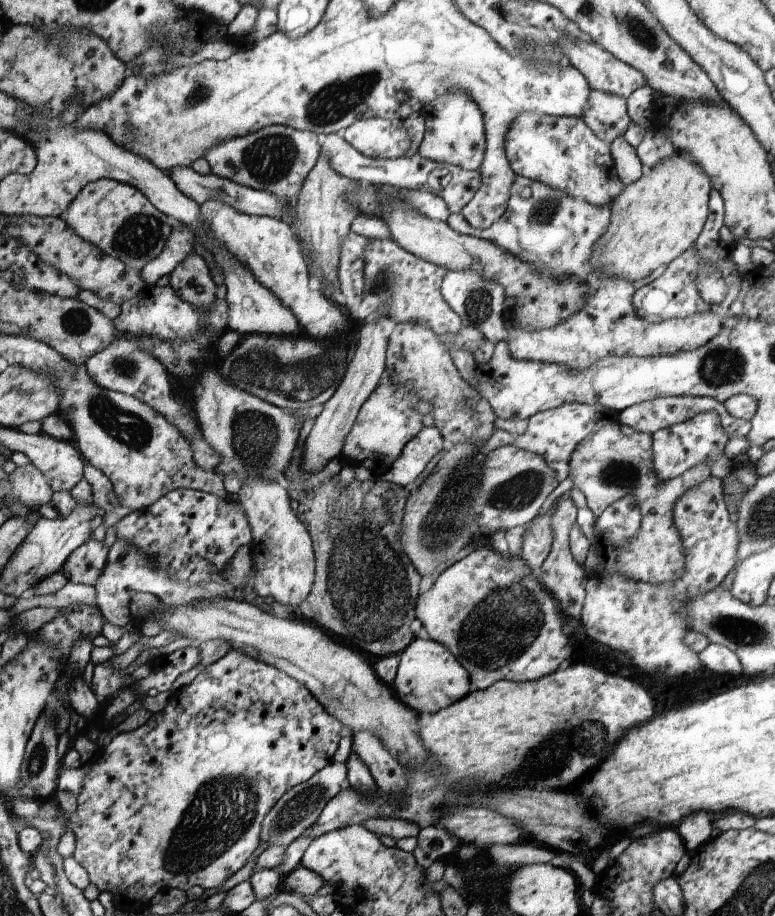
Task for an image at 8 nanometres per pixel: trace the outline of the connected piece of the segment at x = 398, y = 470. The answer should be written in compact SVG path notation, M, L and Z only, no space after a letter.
M424 427L418 436L413 436L404 452L396 459L384 474L384 480L390 480L404 487L414 482L426 468L426 464L448 445L443 440L444 433L436 427Z

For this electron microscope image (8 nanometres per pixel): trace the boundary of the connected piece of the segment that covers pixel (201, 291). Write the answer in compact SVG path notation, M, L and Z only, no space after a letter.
M190 254L170 274L170 286L185 301L206 310L214 302L214 280L208 267L198 254Z

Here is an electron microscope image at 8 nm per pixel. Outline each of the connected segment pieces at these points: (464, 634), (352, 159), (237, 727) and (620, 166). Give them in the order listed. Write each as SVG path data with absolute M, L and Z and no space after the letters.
M480 546L464 560L438 573L432 588L420 594L417 615L429 638L447 645L471 673L477 688L485 689L500 681L526 682L542 678L566 661L572 650L562 632L562 614L558 614L556 603L555 597L540 586L537 571L528 568L520 557L504 559L495 549Z
M341 133L325 135L320 138L320 154L329 156L332 168L355 181L370 185L391 185L396 189L408 191L425 190L443 197L452 213L461 213L463 208L475 198L482 186L480 171L468 171L450 163L439 163L424 158L419 153L397 159L377 159L367 157L344 139Z
M232 649L219 661L206 665L187 687L172 691L167 705L161 711L152 714L147 723L134 731L121 734L111 731L101 741L96 758L88 764L91 772L85 777L82 791L77 794L78 808L72 813L62 810L67 830L74 832L75 835L73 858L84 868L89 883L98 887L100 893L124 892L124 894L138 894L138 898L152 898L158 890L170 888L186 892L194 885L199 885L204 890L222 886L248 863L248 859L258 848L263 819L267 813L292 788L299 783L307 782L316 775L316 772L323 771L325 767L335 763L332 756L338 748L340 740L338 732L342 722L332 716L320 701L316 706L316 699L307 685L295 677L288 676L288 673L277 669L275 665L266 664L244 652Z
M619 137L611 144L611 155L614 157L615 169L624 186L636 182L642 175L642 163L635 149L626 139Z

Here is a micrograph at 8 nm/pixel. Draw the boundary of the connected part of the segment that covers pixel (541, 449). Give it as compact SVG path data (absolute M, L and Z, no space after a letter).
M566 403L555 409L539 412L528 419L523 434L514 434L513 445L516 448L544 457L544 462L555 472L555 481L559 484L569 476L569 464L572 451L588 434L599 431L610 423L620 424L619 413L603 407L601 404Z

